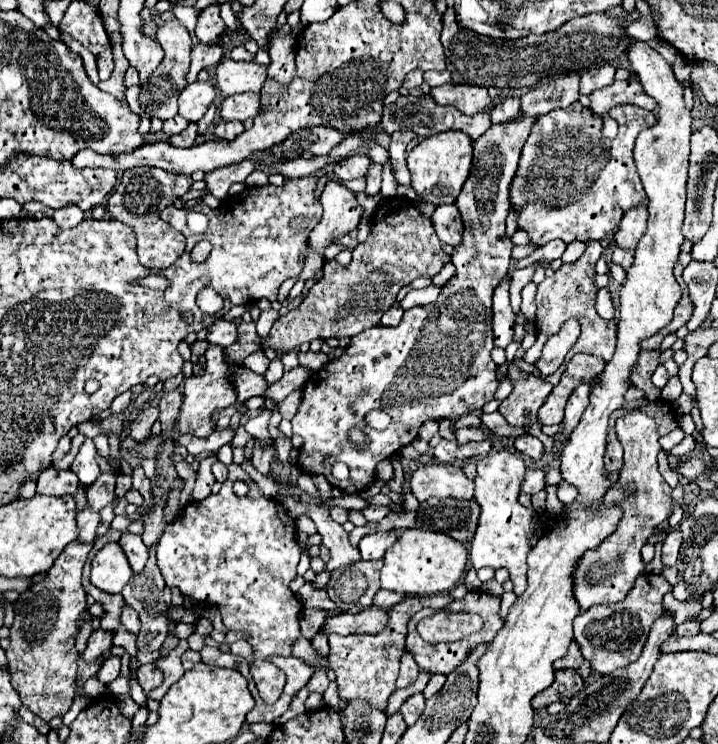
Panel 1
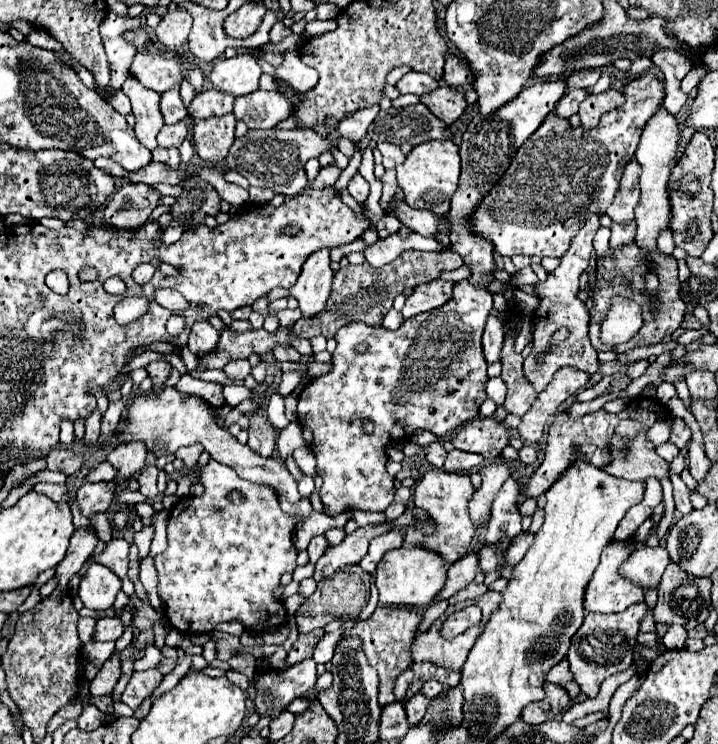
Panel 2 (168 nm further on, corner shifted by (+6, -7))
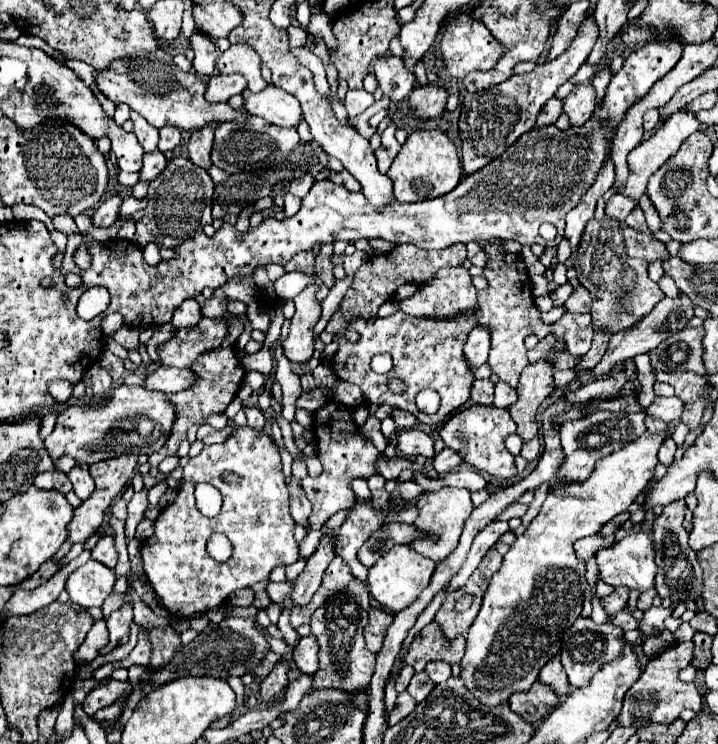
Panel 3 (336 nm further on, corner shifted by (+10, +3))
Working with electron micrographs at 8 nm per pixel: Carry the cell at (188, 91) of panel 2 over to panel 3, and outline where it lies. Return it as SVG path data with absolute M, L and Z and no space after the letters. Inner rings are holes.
M211 122L199 130L195 130L189 138L187 150L189 150L189 160L201 168L211 166L211 148L213 148L213 138L219 122Z

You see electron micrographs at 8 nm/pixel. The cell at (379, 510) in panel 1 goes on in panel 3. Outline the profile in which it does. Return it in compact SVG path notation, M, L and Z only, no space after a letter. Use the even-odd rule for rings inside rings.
M403 482L401 484L401 498L403 498L403 502L409 502L409 500L419 498L421 492L423 492L421 486L415 484L415 482Z

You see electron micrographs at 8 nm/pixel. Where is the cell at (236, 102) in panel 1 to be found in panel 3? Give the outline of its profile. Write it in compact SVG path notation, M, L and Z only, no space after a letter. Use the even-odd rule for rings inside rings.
M267 84L261 92L243 92L245 110L255 116L263 116L267 122L277 126L297 126L301 120L301 106L297 98L281 90L279 86Z

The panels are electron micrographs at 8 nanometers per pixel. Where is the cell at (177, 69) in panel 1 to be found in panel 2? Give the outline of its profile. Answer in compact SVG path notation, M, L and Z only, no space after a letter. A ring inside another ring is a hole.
M175 8L163 16L163 20L155 28L155 34L157 40L167 50L179 50L187 42L189 30L191 30L191 14L185 8Z

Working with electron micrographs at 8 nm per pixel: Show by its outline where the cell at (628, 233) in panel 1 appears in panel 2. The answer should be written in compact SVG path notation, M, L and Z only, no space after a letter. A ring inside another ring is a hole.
M631 158L631 164L625 164L625 172L621 176L617 196L613 204L607 208L607 214L611 216L613 222L625 224L633 218L633 210L639 202L639 188L637 188L639 174L641 174L641 168L637 168L637 162Z

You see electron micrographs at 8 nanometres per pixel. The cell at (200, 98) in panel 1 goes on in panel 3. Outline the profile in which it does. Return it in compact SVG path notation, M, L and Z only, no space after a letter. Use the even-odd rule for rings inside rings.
M215 74L207 82L205 98L211 104L213 102L227 102L233 94L241 94L245 88L247 88L247 82L245 82L245 78L241 78L241 74L229 74L229 76Z

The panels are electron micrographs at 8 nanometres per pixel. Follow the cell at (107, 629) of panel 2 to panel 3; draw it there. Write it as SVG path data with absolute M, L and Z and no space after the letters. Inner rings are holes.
M111 594L105 602L103 602L103 606L101 606L101 610L103 610L103 618L107 620L109 618L109 614L113 612L113 610L119 610L119 606L121 606L121 602L123 602L123 596L121 594Z

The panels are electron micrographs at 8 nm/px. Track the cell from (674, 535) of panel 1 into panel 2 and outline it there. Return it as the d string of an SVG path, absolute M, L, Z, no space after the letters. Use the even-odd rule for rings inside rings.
M641 546L629 554L629 558L621 564L619 572L623 578L631 580L639 588L657 588L661 576L669 564L669 552L665 546Z

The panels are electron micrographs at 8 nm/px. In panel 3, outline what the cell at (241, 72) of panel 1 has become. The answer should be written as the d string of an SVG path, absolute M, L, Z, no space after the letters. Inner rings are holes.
M233 44L229 46L229 50L225 50L221 54L221 58L217 60L217 72L219 74L241 74L247 80L249 90L257 92L265 88L265 80L261 76L261 60L259 54L245 44Z

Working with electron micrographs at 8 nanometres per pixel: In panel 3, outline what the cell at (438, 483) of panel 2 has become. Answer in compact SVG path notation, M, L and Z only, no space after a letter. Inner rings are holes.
M443 486L439 490L431 490L431 492L423 492L417 502L415 502L417 510L419 510L419 516L417 520L413 522L413 526L423 532L425 536L423 538L415 538L409 546L431 558L433 562L441 562L445 556L449 556L455 548L457 548L457 542L459 542L459 536L463 532L463 526L465 526L465 520L471 516L471 512L475 510L471 498L469 498L469 490L467 488L453 488L453 486Z

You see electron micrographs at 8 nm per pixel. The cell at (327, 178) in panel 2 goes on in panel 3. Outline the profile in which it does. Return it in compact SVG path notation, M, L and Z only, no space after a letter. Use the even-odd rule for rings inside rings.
M303 174L301 178L297 178L289 188L285 188L285 190L289 190L291 194L295 194L295 196L299 196L299 198L303 198L305 194L307 194L307 190L313 186L313 182L315 182L315 176L313 174Z

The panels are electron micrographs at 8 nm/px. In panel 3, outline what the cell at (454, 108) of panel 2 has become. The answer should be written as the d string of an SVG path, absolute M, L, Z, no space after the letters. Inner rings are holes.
M427 84L427 86L417 86L407 98L407 102L419 118L439 118L445 112L447 98L449 92L445 88Z

